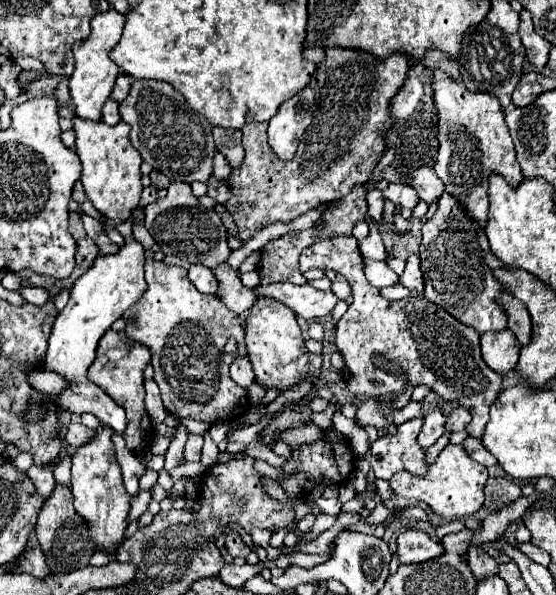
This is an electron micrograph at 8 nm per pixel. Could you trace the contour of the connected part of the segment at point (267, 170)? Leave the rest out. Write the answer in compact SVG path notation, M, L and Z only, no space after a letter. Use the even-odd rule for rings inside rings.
M331 46L325 50L325 60L317 66L317 74L311 80L311 88L317 98L315 120L305 130L303 138L299 140L299 148L297 148L293 160L279 160L275 156L275 152L271 150L271 146L267 142L267 124L265 122L263 124L251 122L241 128L245 158L239 168L231 170L231 178L229 178L231 180L231 186L229 186L231 198L223 206L233 216L243 244L247 240L251 240L255 236L255 232L259 232L267 224L273 224L273 222L287 224L325 202L347 196L351 186L355 186L359 182L369 182L373 168L377 166L377 162L381 160L381 156L387 148L385 134L395 124L391 118L391 100L403 88L403 82L407 80L407 72L409 72L409 56L403 52L391 54L389 58L381 60L375 54L365 52L365 50Z

